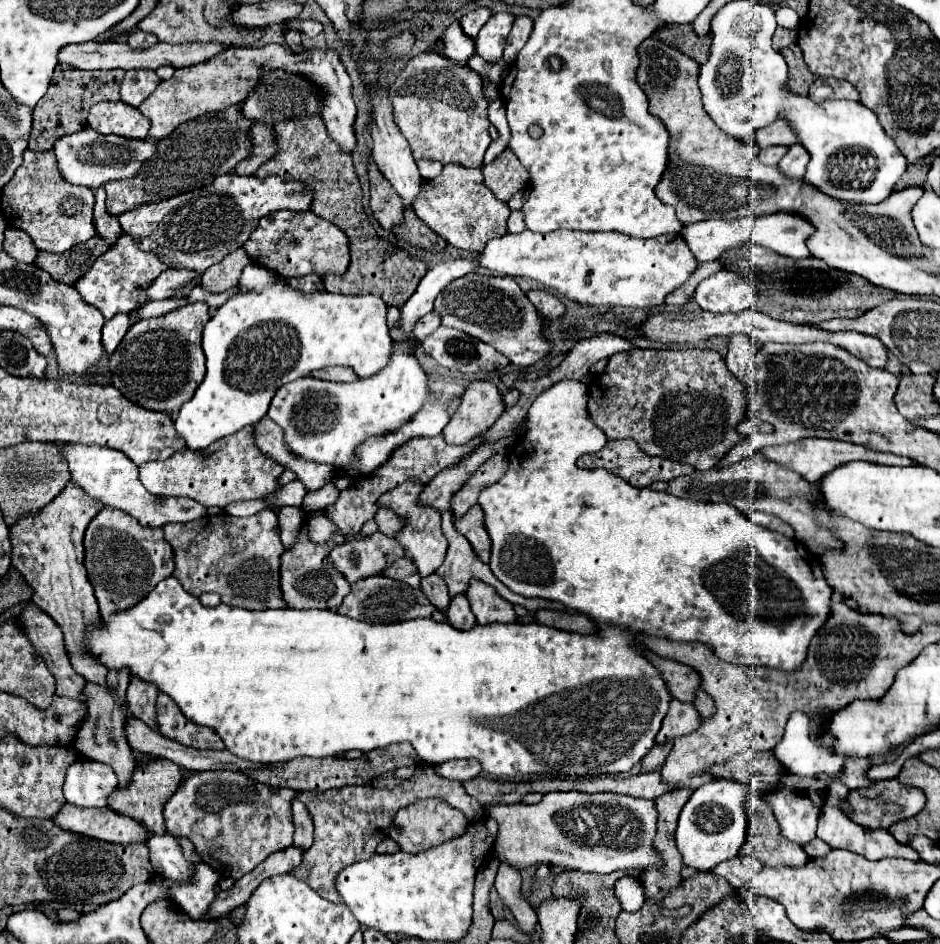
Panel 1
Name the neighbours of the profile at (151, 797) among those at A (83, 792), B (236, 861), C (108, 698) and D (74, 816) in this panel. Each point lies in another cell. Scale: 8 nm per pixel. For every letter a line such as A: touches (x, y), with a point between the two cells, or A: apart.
A: touches (109, 796)
B: touches (163, 808)
C: touches (129, 782)
D: touches (131, 817)

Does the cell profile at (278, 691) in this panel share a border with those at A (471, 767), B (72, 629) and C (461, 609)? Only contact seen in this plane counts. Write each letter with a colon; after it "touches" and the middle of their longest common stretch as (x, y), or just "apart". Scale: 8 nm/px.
A: touches (462, 758)
B: touches (90, 649)
C: touches (459, 628)

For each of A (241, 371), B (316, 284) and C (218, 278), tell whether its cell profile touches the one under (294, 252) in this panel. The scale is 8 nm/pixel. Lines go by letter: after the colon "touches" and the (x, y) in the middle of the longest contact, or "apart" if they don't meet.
A: touches (267, 268)
B: touches (305, 275)
C: touches (246, 254)

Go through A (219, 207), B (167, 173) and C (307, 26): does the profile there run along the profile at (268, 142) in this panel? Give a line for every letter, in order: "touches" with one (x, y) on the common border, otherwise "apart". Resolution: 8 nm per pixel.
A: touches (242, 175)
B: touches (248, 149)
C: apart

